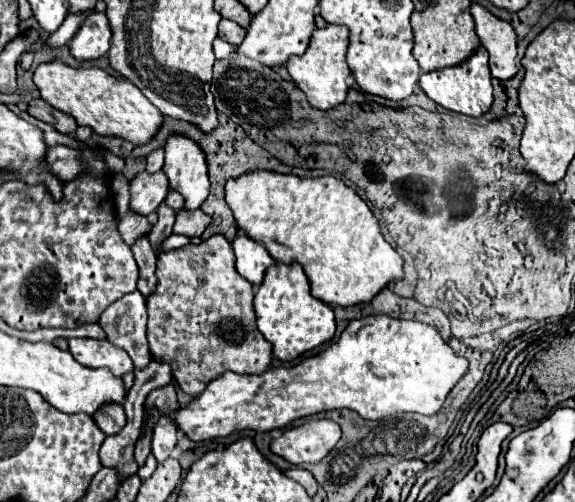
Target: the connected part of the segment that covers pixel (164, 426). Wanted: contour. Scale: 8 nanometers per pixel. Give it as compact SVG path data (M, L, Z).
M162 421L156 425L152 437L152 455L156 457L158 463L170 457L172 449L176 447L176 441L178 441L178 429L176 425L172 425L172 421Z

